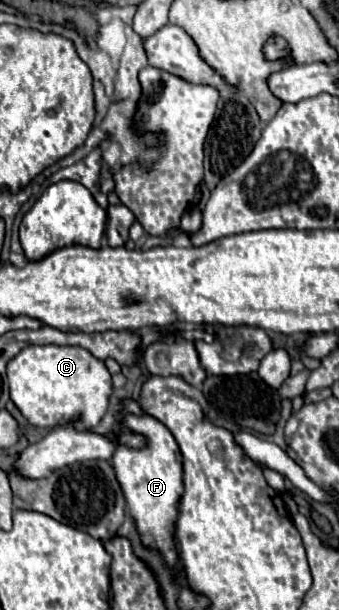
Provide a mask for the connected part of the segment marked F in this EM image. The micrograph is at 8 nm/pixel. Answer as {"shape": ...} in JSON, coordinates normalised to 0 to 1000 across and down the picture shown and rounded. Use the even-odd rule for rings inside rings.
{"shape":[[[363,680],[351,687],[351,697],[404,697],[404,710],[434,720],[434,730],[416,736],[392,736],[375,730],[345,730],[327,762],[339,769],[345,789],[369,808],[375,834],[386,848],[398,851],[404,870],[422,880],[422,893],[463,897],[481,913],[493,916],[493,926],[516,926],[528,913],[528,900],[510,897],[510,870],[516,870],[516,851],[522,851],[522,825],[540,805],[534,789],[534,743],[516,716],[504,707],[445,680]]]}

